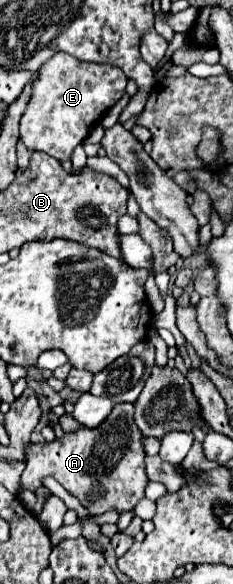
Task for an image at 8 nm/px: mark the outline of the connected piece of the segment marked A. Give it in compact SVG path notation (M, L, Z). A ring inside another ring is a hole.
M119 403L113 407L109 419L101 427L67 433L63 439L55 439L45 445L31 443L27 447L27 467L21 475L19 489L35 491L45 475L53 475L71 495L75 495L91 517L115 507L121 513L135 509L137 501L145 497L149 483L145 475L145 451L141 445L141 431L133 421L133 405Z

